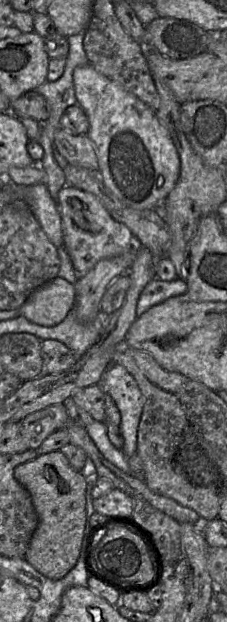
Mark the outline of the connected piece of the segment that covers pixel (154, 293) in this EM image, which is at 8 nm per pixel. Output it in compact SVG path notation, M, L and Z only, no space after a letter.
M154 279L150 281L139 297L136 316L141 316L151 307L160 304L169 298L185 294L187 288L186 281L182 279L170 281Z

